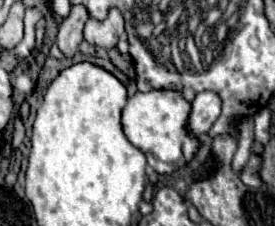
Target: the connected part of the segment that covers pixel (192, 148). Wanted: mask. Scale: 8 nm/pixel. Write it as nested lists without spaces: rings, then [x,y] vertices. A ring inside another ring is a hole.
[[[154,89],[148,93],[136,93],[122,109],[124,135],[146,155],[148,165],[160,175],[174,173],[184,165],[184,161],[188,165],[194,159],[196,151],[202,147],[202,141],[188,127],[190,107],[192,105],[182,99],[182,93],[178,89]]]

